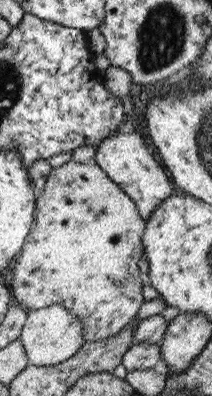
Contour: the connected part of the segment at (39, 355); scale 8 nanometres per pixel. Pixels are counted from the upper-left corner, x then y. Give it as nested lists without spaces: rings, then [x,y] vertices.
[[[59,304],[29,310],[18,337],[28,364],[52,366],[69,359],[84,343],[81,324],[75,314]]]

